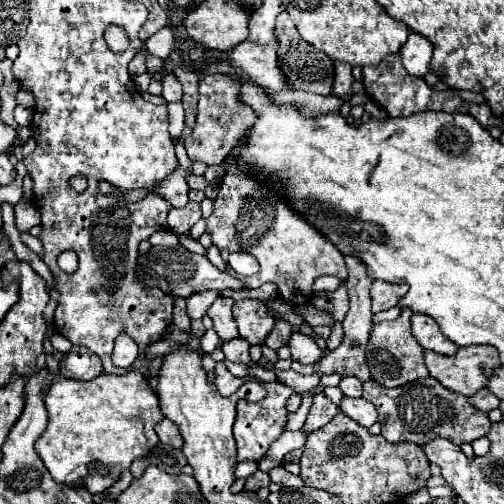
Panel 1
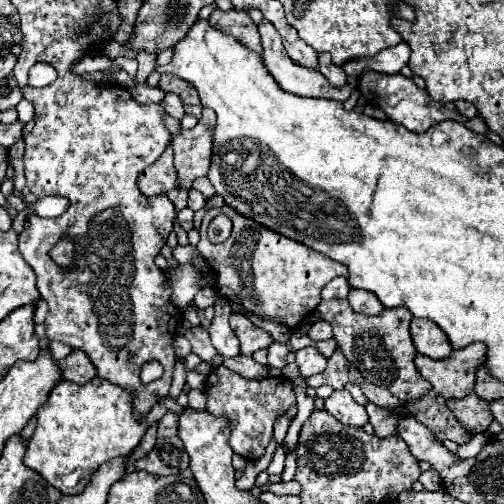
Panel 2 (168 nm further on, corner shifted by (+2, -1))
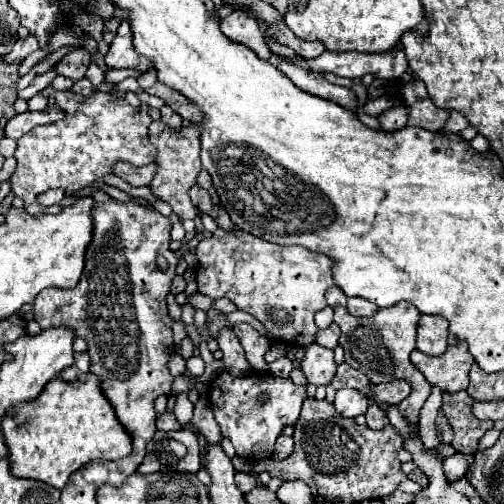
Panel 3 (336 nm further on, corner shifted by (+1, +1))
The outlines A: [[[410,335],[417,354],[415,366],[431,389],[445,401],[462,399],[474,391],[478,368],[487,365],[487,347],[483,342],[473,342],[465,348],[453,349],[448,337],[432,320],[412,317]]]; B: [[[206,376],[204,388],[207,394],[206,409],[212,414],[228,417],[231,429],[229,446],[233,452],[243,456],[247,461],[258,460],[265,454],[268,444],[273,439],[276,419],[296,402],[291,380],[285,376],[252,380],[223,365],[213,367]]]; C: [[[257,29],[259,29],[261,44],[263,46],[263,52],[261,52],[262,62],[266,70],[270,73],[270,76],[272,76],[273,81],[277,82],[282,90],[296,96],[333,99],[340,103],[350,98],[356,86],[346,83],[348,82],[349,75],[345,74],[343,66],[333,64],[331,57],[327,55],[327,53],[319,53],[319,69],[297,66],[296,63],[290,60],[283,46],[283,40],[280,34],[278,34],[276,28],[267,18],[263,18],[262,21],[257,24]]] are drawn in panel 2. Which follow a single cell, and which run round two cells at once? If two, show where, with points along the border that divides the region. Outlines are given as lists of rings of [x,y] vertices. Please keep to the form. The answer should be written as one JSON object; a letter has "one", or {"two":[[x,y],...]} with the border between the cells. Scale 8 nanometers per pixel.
{"A":{"two":[[453,349],[443,358],[434,358],[423,353],[417,353]]},"B":"one","C":{"two":[[319,69],[333,86],[337,87],[346,84]]}}

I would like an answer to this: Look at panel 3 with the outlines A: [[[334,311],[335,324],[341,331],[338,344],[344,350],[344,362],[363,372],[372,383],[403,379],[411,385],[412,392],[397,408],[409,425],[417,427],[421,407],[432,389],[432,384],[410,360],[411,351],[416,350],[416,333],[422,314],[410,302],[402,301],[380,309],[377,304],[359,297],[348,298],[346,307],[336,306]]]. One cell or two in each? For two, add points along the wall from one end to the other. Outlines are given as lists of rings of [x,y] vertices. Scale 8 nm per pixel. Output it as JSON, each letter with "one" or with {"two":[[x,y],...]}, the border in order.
{"A":{"two":[[347,306],[347,309],[356,316],[371,315],[380,309]]}}

